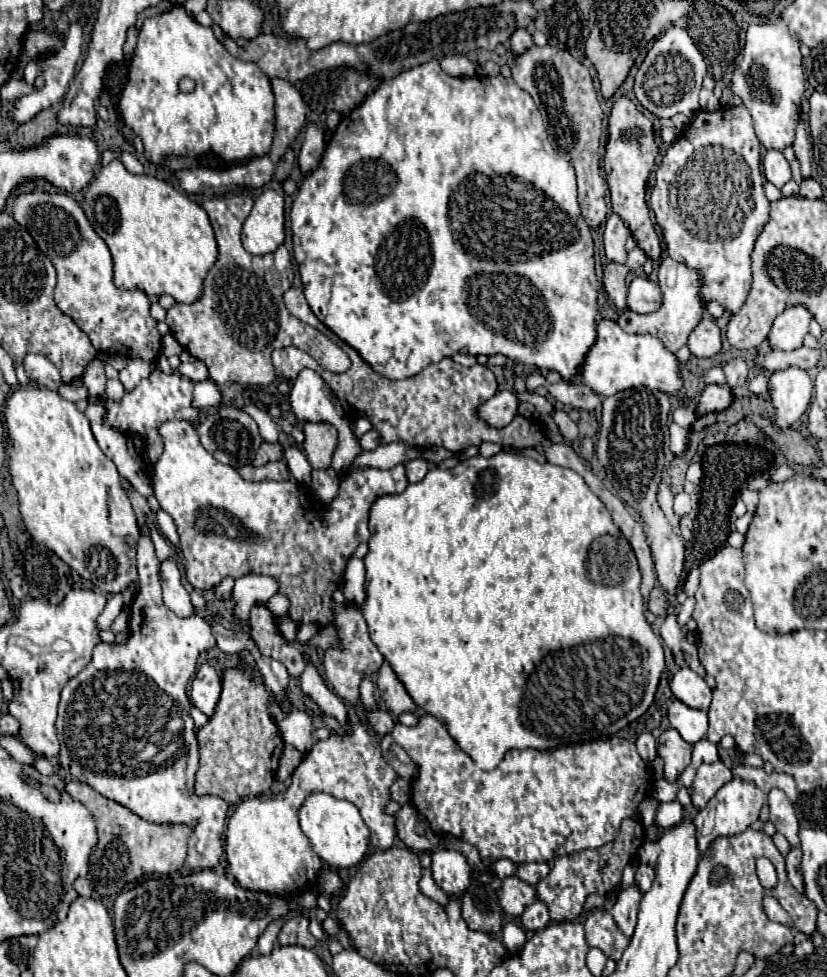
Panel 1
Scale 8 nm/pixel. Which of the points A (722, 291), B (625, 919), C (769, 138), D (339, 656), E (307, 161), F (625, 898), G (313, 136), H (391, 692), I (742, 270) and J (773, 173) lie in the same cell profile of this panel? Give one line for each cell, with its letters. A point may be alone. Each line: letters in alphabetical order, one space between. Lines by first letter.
A I
B F
C
D
E G
H
J

